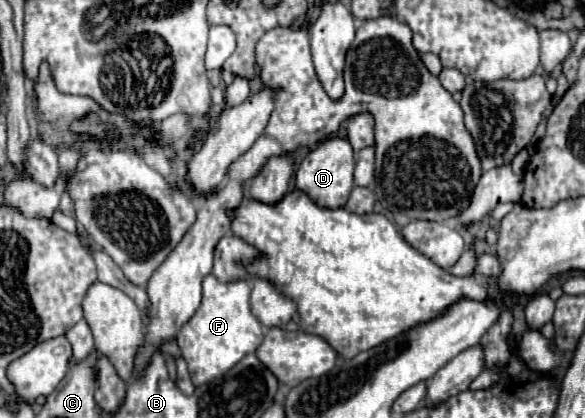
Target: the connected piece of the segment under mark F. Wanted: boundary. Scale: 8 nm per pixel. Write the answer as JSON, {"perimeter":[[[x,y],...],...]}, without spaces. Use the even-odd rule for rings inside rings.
{"perimeter":[[[207,275],[203,279],[201,307],[177,335],[181,357],[189,365],[189,373],[195,387],[225,375],[235,363],[239,363],[247,353],[253,353],[261,345],[263,325],[251,313],[249,295],[251,287],[245,279],[229,283],[221,283],[213,275]]]}

